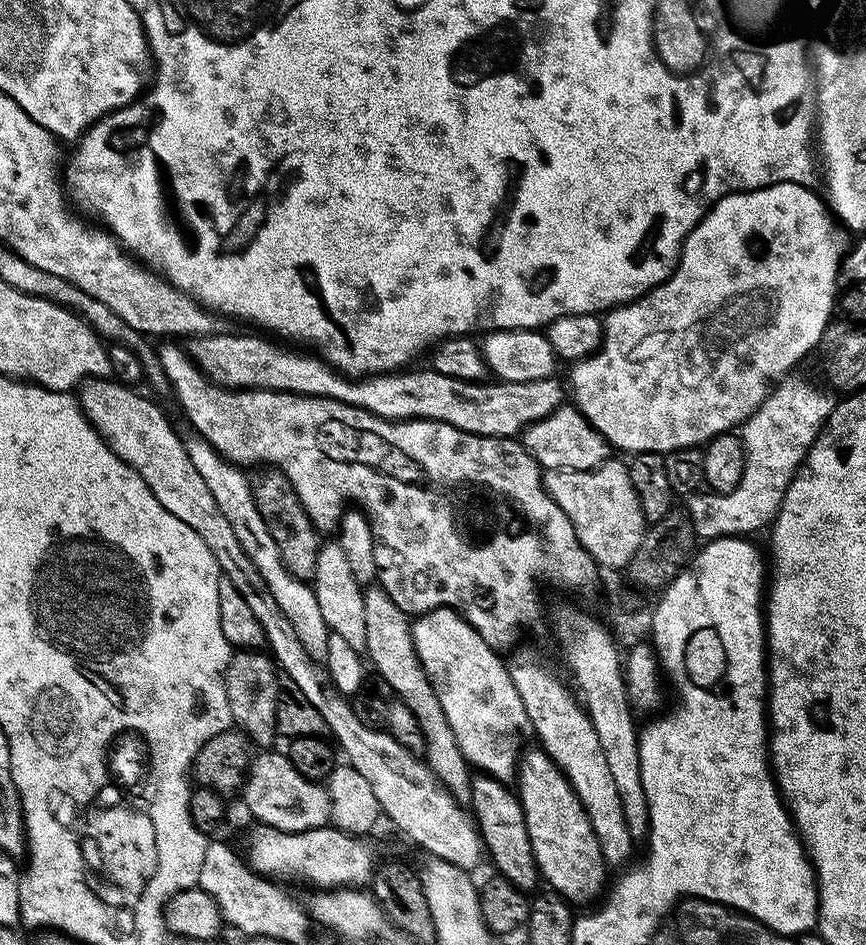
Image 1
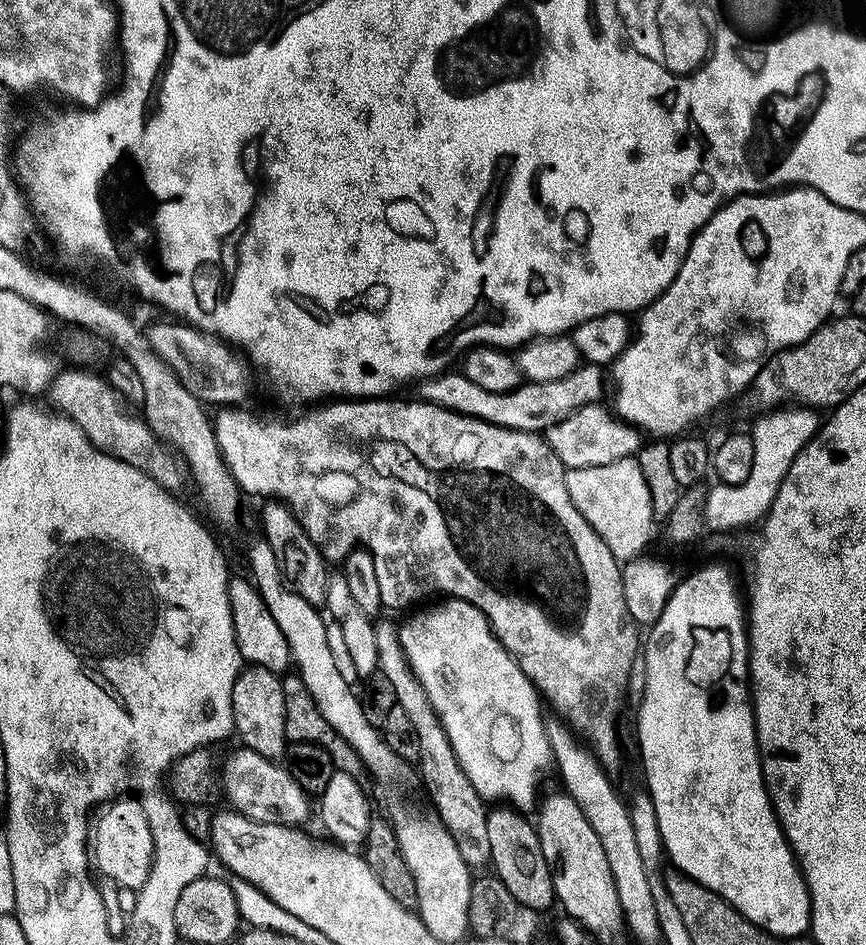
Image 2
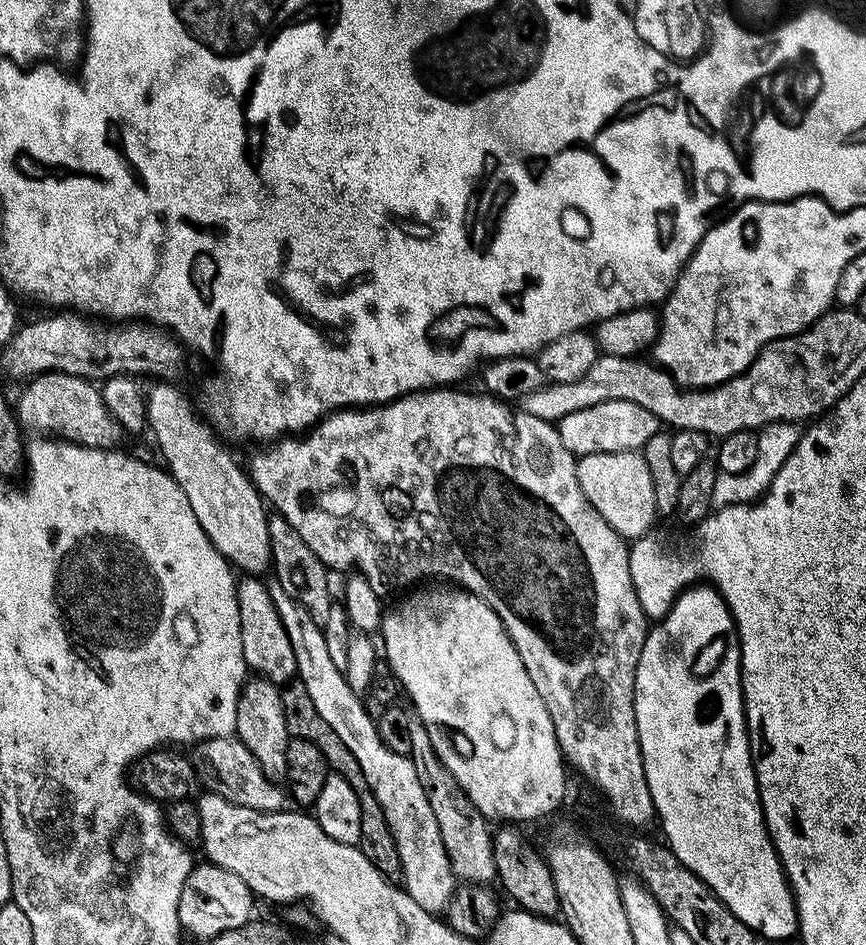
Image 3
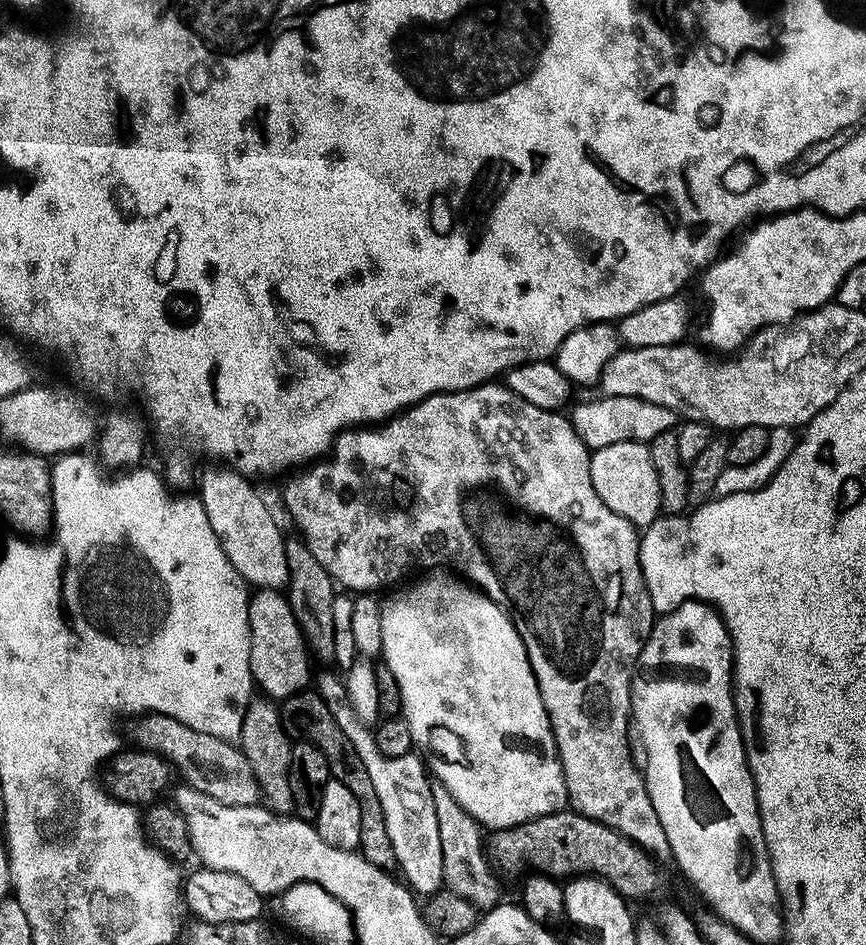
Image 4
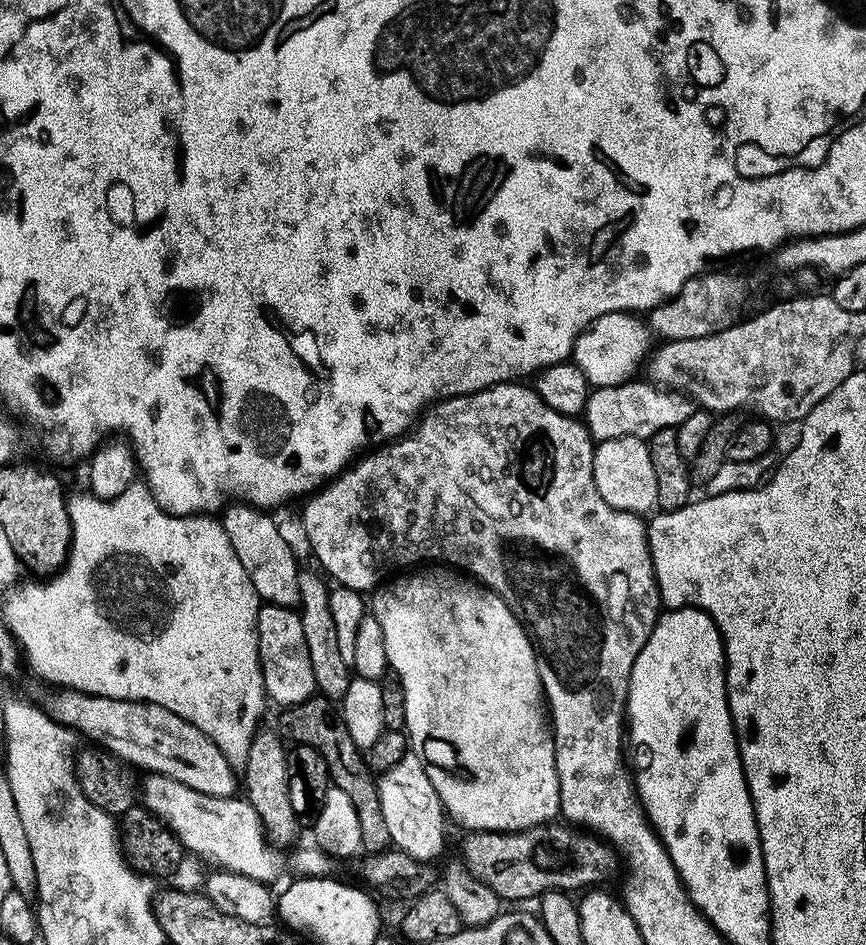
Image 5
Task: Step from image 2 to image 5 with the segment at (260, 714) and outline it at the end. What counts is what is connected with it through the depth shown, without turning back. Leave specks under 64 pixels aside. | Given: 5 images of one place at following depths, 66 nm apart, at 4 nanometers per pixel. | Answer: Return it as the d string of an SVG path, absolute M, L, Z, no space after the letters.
M257 731L254 739L250 742L250 754L246 758L242 769L242 788L246 793L248 803L254 806L258 818L264 827L264 834L273 845L292 844L296 840L296 824L298 818L294 814L294 806L290 806L290 774L288 773L288 748L279 731L264 732Z

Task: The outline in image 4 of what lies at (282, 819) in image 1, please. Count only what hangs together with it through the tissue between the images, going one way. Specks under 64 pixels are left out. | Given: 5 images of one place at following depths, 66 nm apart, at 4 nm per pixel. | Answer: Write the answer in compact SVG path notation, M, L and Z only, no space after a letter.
M150 712L139 717L136 724L136 740L141 749L156 752L164 757L178 773L185 785L226 806L250 806L260 804L260 787L246 762L246 754L231 740L214 738L214 734L202 734L176 718Z

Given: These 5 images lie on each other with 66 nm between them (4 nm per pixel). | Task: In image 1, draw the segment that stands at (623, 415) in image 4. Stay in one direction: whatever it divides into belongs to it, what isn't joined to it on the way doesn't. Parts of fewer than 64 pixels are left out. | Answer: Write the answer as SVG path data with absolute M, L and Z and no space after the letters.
M575 406L555 408L546 418L528 425L522 443L544 470L587 470L599 468L609 459L610 445Z

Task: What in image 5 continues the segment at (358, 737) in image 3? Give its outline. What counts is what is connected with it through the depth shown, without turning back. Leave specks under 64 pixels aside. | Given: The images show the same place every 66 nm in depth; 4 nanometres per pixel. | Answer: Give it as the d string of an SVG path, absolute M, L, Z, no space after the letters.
M407 752L390 770L379 777L380 801L382 814L386 817L386 826L390 830L392 844L410 858L421 862L435 861L435 856L444 848L444 820L446 813L444 803L438 798L438 790L426 778L426 770L422 766L419 755Z

